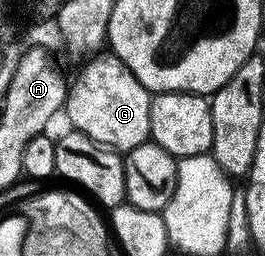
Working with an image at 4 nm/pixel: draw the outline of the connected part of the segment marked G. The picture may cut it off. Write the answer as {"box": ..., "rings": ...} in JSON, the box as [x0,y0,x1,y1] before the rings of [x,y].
{"box":[65,53,153,153],"rings":[[[99,53],[88,58],[86,60],[88,63],[80,69],[75,83],[73,79],[67,92],[65,115],[67,111],[67,119],[71,122],[70,126],[74,130],[85,133],[85,137],[120,153],[126,153],[151,139],[151,101],[153,95],[145,85],[141,85],[141,81],[137,81],[135,74],[115,54],[103,54]]]}

